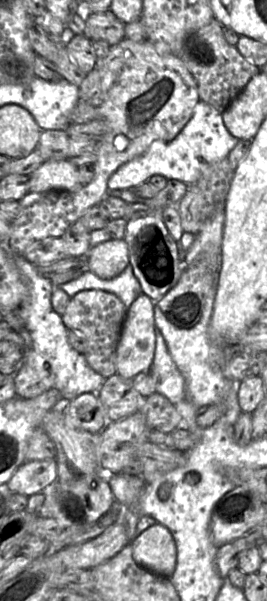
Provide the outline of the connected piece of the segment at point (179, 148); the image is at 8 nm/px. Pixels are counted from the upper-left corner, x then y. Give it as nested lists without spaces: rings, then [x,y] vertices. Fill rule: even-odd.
[[[199,100],[190,120],[173,140],[155,141],[145,153],[123,164],[110,176],[108,188],[109,190],[129,189],[147,182],[153,175],[162,175],[167,180],[179,180],[187,185],[194,184],[209,168],[225,159],[238,141],[239,139],[233,136],[224,125],[222,113]]]

